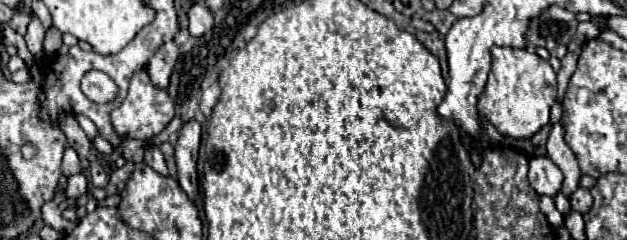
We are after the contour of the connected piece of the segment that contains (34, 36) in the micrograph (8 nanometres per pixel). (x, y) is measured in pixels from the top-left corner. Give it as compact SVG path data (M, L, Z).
M34 18L34 20L30 22L30 26L28 26L26 36L24 36L24 40L26 40L26 44L28 44L30 54L38 54L38 52L42 52L44 36L46 36L46 30L42 28L40 20L36 20L36 18Z

